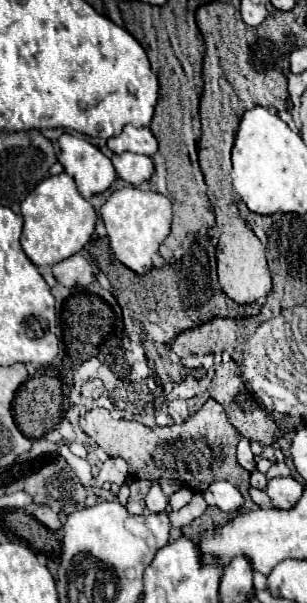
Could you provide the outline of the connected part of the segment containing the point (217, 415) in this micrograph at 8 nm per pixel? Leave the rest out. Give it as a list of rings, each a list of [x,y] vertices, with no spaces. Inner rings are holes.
[[[209,399],[195,415],[191,415],[181,425],[167,425],[167,427],[151,429],[137,421],[113,419],[111,413],[103,407],[91,409],[87,415],[81,417],[79,425],[109,457],[125,459],[129,465],[129,475],[133,479],[159,479],[159,477],[179,479],[183,485],[189,485],[189,489],[199,491],[199,493],[205,491],[215,478],[227,480],[243,491],[247,509],[255,507],[251,499],[247,497],[249,472],[243,469],[236,459],[236,447],[241,440],[241,435],[229,423],[223,407],[215,399]],[[209,465],[211,465],[211,471],[209,471]]]

